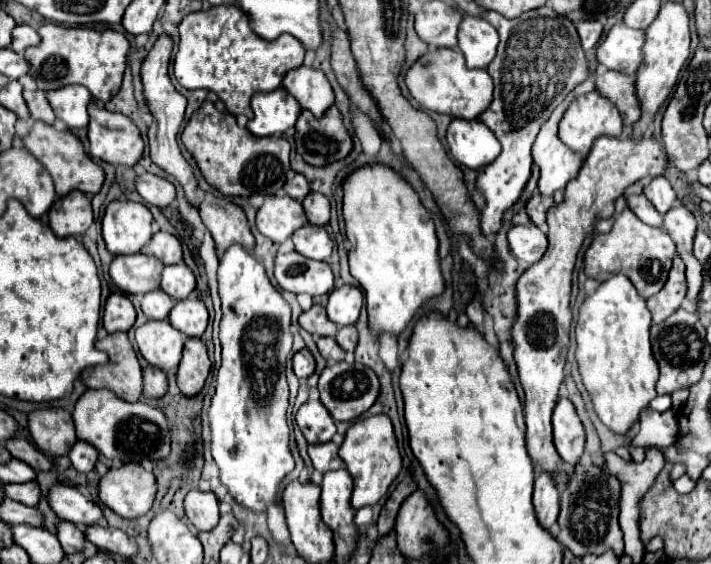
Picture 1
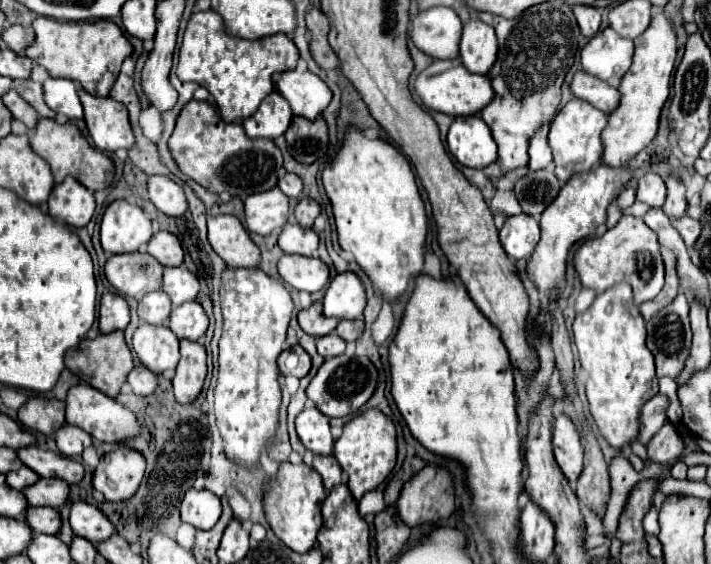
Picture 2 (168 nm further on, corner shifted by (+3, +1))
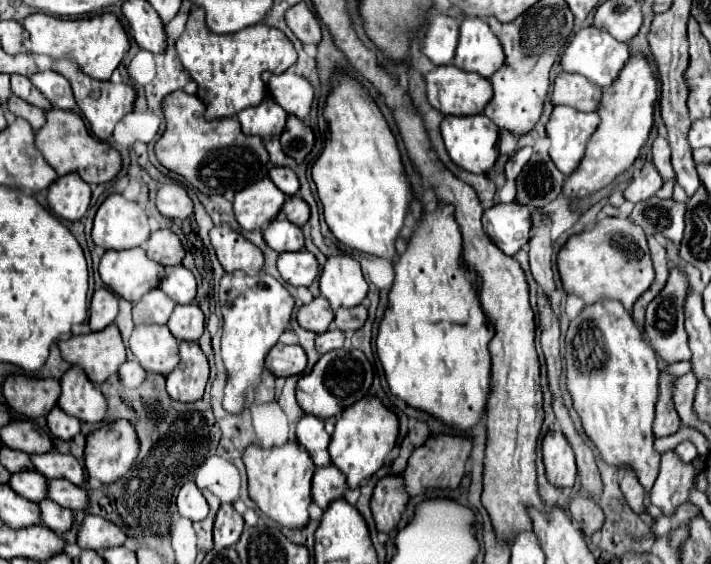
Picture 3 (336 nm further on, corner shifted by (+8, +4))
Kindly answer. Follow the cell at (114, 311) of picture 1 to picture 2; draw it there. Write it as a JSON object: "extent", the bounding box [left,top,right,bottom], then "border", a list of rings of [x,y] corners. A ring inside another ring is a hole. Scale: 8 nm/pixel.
{"extent":[99,292,129,334],"border":[[[107,292],[101,298],[101,308],[99,308],[99,330],[103,334],[115,332],[115,330],[125,330],[129,324],[129,306],[123,296]]]}

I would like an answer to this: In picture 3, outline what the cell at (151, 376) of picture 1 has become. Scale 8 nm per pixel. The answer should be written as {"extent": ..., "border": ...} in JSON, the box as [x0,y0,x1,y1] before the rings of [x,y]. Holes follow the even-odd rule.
{"extent":[118,359,146,387],"border":[[[128,359],[120,369],[118,369],[118,379],[124,387],[140,387],[146,379],[146,371],[142,369],[142,365],[134,359]]]}

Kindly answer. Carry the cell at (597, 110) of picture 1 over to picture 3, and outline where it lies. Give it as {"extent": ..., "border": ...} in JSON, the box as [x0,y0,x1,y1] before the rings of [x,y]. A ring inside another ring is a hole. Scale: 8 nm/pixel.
{"extent":[546,105,600,177],"border":[[[556,105],[546,125],[550,159],[568,177],[584,157],[584,149],[600,123],[598,113],[584,113],[568,105]]]}

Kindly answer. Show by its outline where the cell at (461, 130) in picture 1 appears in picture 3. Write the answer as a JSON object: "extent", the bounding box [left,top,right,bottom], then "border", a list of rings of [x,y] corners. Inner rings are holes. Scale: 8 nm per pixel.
{"extent":[442,115,498,173],"border":[[[468,115],[468,117],[444,117],[442,121],[442,139],[450,159],[470,171],[470,173],[486,173],[496,157],[498,157],[498,131],[496,125],[486,115]]]}

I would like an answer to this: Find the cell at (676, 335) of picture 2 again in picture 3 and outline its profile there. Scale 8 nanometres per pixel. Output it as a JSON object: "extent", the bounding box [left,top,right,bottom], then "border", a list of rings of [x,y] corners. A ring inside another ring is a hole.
{"extent":[644,269,690,363],"border":[[[672,269],[666,287],[656,295],[656,299],[646,309],[646,321],[644,321],[644,339],[650,341],[650,347],[658,355],[662,363],[676,363],[676,361],[690,361],[690,349],[688,349],[688,335],[684,331],[684,275],[680,271]]]}

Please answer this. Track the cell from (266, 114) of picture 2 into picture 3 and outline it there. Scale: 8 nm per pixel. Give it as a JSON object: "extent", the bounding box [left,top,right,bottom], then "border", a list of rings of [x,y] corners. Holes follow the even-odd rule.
{"extent":[238,97,286,135],"border":[[[266,97],[260,105],[240,111],[238,121],[246,135],[280,135],[286,125],[286,111],[274,99]]]}

